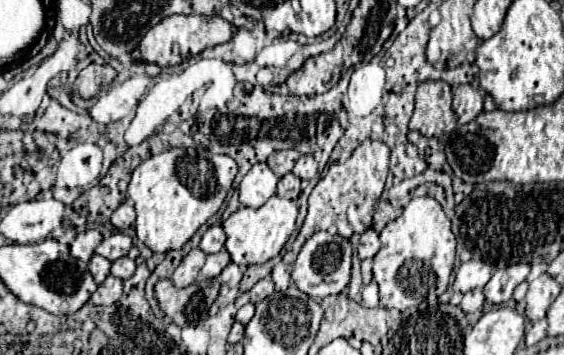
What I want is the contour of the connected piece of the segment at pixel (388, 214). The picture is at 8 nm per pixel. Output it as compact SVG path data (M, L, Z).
M378 200L376 210L374 210L372 228L379 234L390 220L394 220L401 213L402 209L395 209L388 200Z

